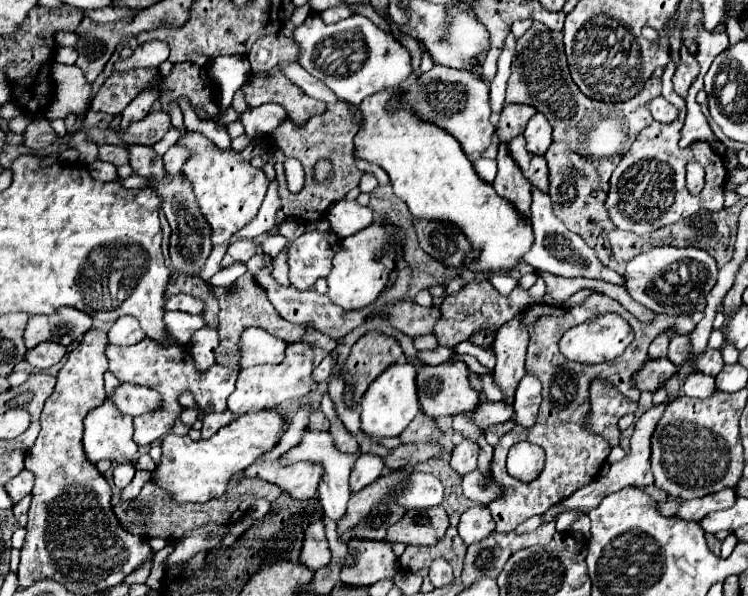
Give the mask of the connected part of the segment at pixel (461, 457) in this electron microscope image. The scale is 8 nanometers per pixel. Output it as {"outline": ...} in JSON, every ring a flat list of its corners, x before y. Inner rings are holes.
{"outline":[[463,438,463,442,453,448,449,464,461,476,463,472,471,472,477,468,477,454,479,454,479,444,471,438]]}

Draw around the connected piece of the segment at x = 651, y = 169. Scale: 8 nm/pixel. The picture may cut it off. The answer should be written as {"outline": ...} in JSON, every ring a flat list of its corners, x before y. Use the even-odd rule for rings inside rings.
{"outline":[[671,58,661,78,663,80,661,94,679,110,679,118,669,124,651,122,637,136,629,152,621,158,619,166,613,170,611,188,609,188,605,206,607,206,609,218,619,230,649,234,657,228,679,222,703,208,711,212,719,212,723,208,723,186,727,182,727,168,723,164,723,158,715,154,711,146,703,140,697,140,687,148,679,146,681,128,687,116,687,106,685,106,685,98,673,90,673,84,671,84,673,72,675,72,675,62],[689,162,701,162,701,166,705,168,705,188,697,196,689,194,689,190,685,188,685,168]]}

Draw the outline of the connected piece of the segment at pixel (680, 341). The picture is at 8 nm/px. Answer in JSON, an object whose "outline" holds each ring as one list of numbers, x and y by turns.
{"outline":[[673,336,669,344,669,360,681,364,687,358,687,336]]}

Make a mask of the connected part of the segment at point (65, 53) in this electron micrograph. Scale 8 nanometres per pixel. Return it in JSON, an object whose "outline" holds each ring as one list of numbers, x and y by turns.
{"outline":[[57,48,55,52,55,60,63,62,63,64,75,64,79,52,75,48]]}

